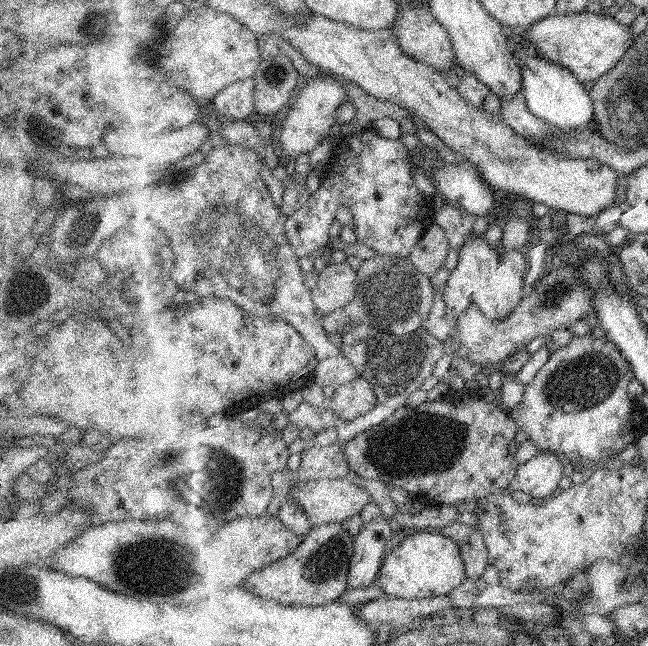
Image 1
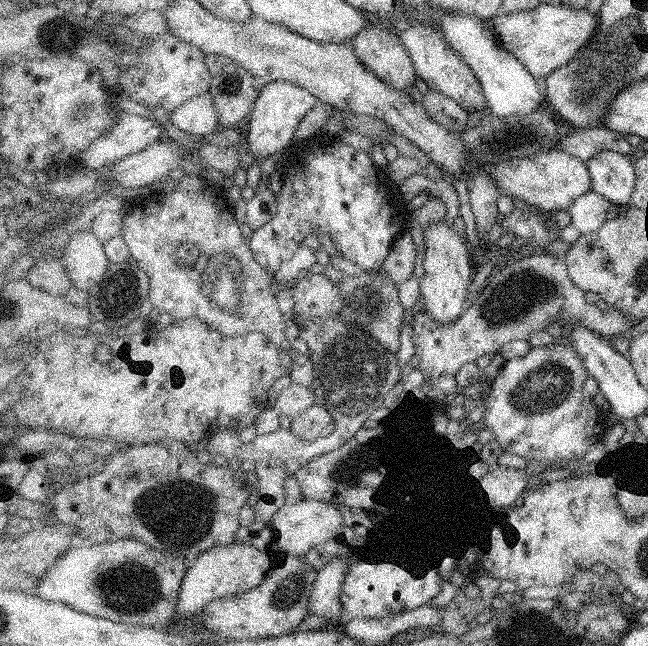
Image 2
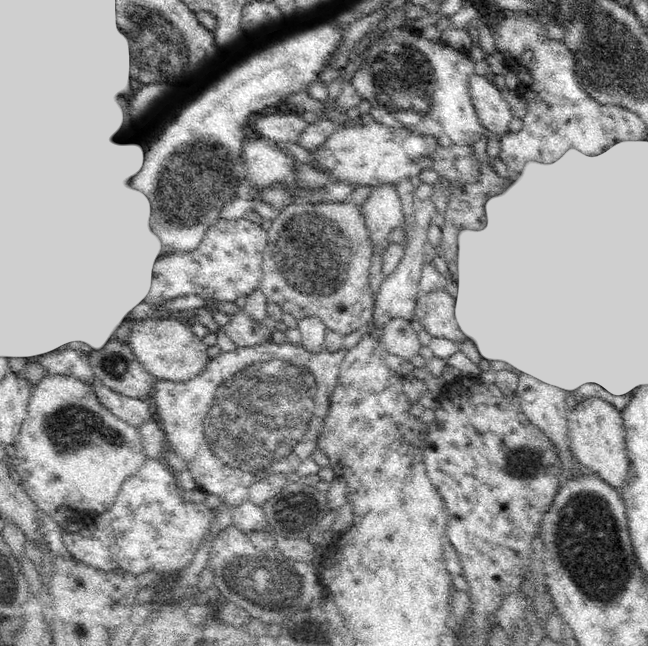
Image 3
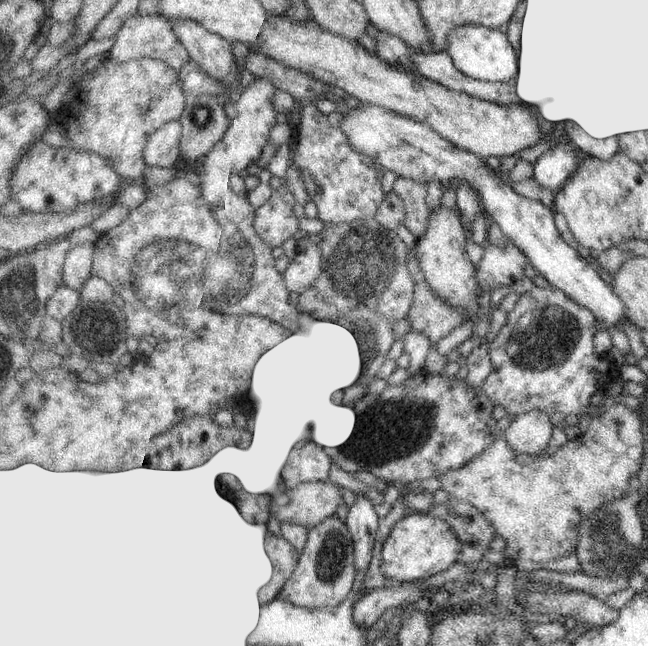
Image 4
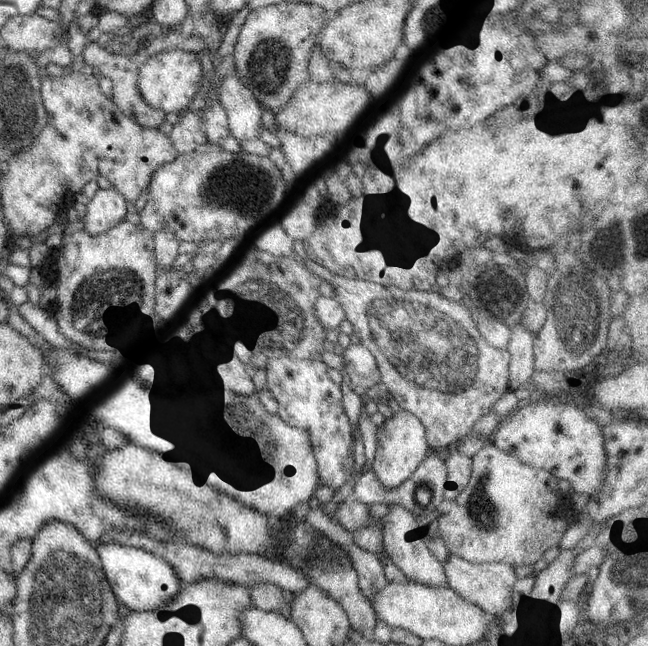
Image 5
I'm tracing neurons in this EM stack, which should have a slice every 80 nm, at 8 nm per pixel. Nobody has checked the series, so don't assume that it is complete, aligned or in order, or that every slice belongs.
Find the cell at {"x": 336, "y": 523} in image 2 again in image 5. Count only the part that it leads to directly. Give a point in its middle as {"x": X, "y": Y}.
{"x": 316, "y": 107}

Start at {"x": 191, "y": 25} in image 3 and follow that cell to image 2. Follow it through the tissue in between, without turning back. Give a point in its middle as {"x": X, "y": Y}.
{"x": 634, "y": 25}

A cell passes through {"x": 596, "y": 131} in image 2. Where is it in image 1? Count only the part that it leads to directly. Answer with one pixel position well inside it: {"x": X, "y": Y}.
{"x": 584, "y": 144}

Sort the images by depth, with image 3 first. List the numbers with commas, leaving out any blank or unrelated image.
3, 5, 4, 1, 2

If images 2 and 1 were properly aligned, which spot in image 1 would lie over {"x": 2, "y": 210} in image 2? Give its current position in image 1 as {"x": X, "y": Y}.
{"x": 38, "y": 194}

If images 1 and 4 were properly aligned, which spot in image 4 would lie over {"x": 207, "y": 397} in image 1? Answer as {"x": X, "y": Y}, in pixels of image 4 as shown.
{"x": 202, "y": 405}

